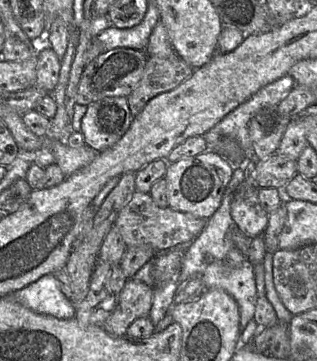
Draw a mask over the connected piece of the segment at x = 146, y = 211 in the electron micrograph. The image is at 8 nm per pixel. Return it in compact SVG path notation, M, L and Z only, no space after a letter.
M135 192L131 201L120 211L114 226L117 227L127 248L151 246L155 251L165 251L182 243L191 243L204 230L207 219L190 213L157 206L149 193Z

